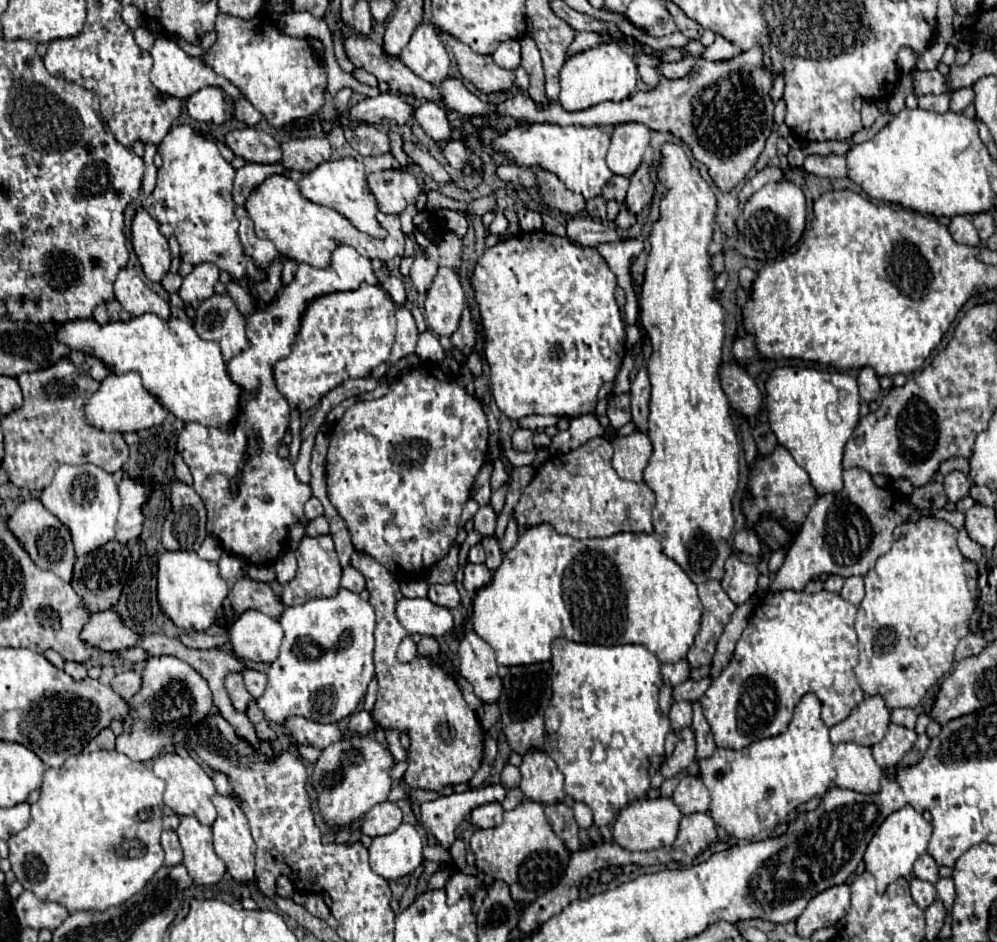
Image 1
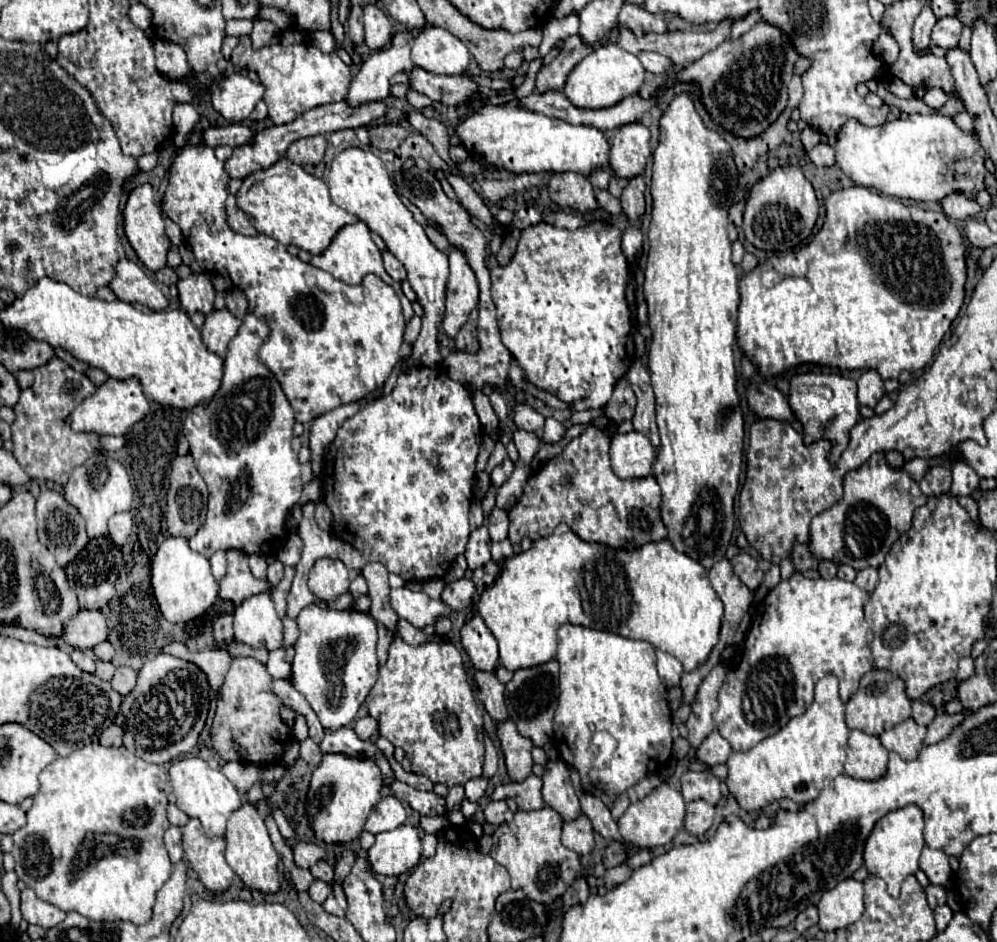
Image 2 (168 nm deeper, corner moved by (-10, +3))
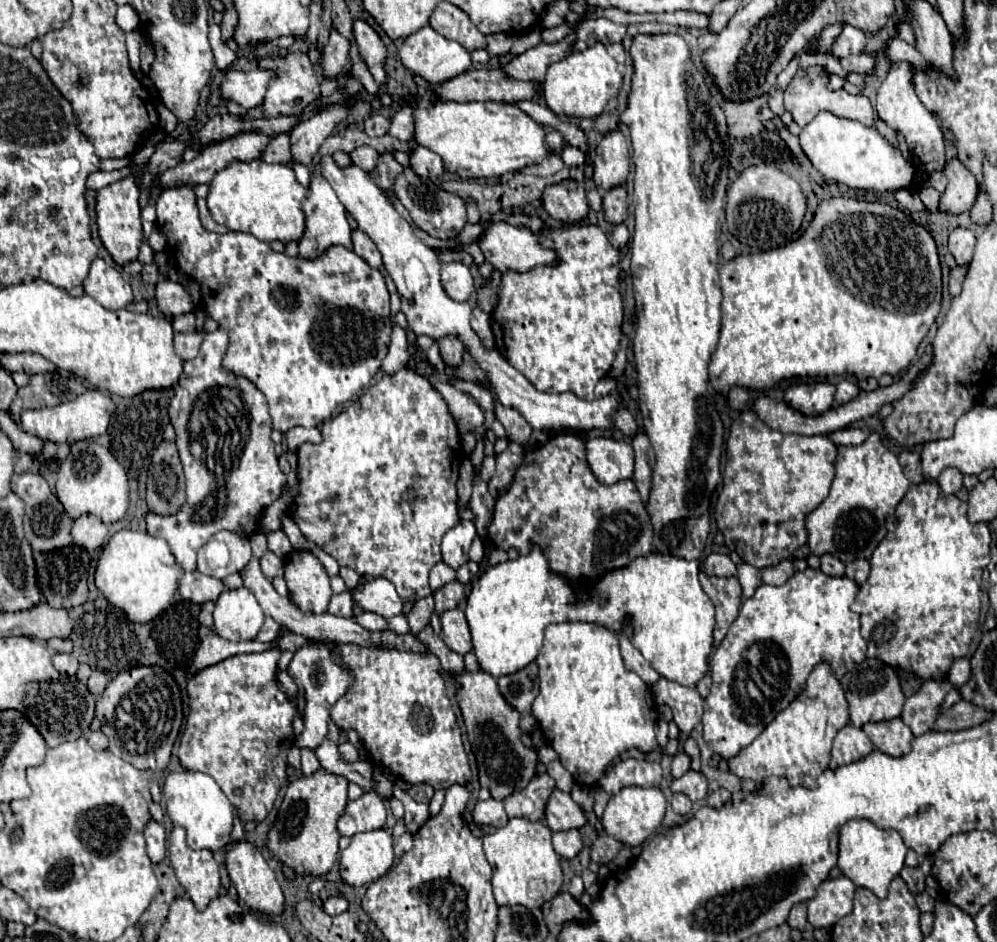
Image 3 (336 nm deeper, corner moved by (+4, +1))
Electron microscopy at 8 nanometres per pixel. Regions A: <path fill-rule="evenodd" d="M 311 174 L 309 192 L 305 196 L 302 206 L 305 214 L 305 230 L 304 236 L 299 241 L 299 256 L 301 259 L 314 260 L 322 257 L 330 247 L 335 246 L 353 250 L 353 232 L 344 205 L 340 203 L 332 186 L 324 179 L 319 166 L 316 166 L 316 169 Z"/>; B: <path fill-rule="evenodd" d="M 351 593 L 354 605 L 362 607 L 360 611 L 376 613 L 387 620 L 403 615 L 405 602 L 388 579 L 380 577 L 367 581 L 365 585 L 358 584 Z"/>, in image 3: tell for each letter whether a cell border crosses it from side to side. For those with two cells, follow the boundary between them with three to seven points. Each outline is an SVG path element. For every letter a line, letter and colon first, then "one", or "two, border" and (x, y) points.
A: one
B: one

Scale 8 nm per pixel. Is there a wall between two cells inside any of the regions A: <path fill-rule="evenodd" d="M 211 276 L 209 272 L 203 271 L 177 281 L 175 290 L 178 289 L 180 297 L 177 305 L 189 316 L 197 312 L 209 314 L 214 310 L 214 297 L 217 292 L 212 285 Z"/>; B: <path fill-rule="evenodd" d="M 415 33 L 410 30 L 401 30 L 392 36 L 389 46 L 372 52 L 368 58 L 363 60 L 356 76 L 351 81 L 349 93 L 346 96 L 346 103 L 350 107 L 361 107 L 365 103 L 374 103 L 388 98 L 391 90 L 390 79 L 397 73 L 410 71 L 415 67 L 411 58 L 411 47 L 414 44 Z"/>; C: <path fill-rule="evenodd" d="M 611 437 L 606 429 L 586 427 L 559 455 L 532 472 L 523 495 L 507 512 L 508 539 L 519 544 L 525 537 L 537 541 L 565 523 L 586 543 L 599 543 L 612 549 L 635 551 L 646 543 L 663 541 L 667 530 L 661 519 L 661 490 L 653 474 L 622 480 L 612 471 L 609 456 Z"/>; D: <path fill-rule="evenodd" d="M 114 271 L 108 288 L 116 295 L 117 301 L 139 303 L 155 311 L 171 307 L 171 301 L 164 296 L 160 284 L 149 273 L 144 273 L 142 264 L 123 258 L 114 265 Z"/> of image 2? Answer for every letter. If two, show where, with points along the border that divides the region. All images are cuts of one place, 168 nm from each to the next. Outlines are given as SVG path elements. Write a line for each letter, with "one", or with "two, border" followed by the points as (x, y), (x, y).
A: one
B: one
C: one
D: one

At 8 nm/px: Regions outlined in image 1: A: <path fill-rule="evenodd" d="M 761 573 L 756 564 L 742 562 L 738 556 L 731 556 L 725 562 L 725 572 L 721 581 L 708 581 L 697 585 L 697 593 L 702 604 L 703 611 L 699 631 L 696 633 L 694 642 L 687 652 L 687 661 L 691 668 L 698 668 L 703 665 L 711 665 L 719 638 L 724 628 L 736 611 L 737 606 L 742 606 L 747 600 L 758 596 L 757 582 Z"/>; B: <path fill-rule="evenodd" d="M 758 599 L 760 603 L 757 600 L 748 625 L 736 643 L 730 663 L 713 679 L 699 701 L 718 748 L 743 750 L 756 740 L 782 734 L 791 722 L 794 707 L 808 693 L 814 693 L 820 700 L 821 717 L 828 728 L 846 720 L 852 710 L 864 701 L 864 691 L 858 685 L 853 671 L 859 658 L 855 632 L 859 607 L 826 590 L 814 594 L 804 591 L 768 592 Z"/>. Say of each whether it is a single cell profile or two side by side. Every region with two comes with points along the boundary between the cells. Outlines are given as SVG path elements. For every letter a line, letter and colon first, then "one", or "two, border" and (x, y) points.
A: two, border (721, 581), (721, 588), (736, 606)
B: one

